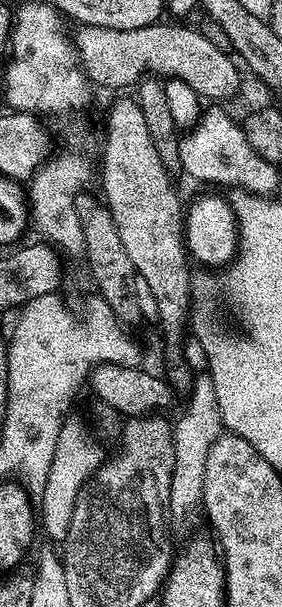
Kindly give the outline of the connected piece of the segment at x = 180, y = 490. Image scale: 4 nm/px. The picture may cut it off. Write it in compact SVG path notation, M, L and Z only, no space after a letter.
M202 370L193 377L192 389L188 394L190 402L182 412L182 417L172 424L174 434L174 469L172 470L172 490L170 491L170 511L190 512L202 503L204 486L204 466L208 462L208 450L224 435L220 418L220 402L216 402L216 386L212 386L209 371Z

